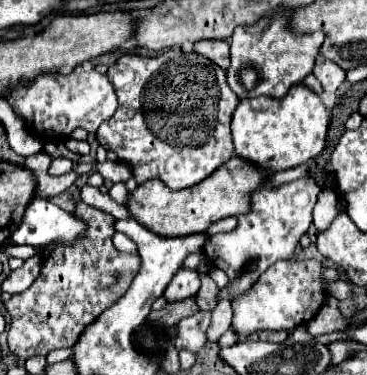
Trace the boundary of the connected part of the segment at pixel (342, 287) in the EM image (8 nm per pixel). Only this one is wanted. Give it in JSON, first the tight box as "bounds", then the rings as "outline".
{"bounds":[325,279,349,299],"outline":[[[345,279],[327,281],[325,283],[325,293],[327,295],[335,295],[337,299],[345,299],[345,297],[349,297],[349,283]]]}

